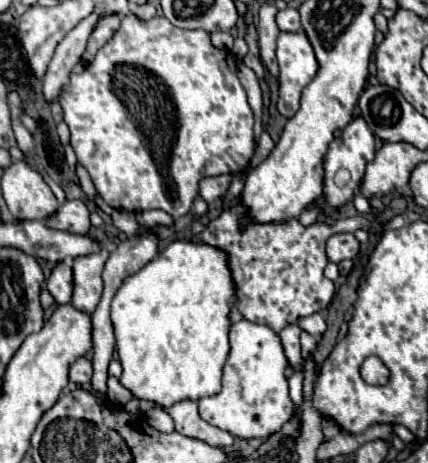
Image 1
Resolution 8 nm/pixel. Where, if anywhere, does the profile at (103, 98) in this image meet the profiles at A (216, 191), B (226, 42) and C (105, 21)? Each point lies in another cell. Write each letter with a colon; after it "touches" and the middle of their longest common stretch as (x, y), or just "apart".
A: touches (208, 176)
B: touches (217, 45)
C: touches (106, 42)

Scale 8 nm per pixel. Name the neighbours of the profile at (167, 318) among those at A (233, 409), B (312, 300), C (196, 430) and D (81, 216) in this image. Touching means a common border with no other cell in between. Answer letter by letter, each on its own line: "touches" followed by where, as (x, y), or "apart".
A: touches (223, 367)
B: touches (229, 264)
C: touches (180, 401)
D: apart

